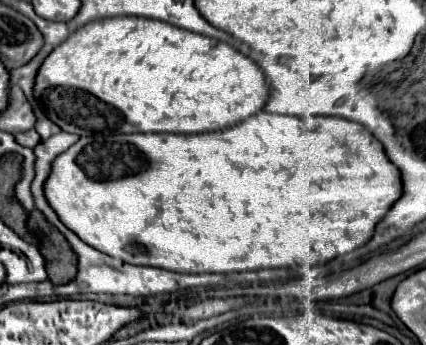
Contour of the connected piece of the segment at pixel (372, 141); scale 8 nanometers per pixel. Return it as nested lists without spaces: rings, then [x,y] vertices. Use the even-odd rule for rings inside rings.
[[[257,112],[245,122],[229,126],[221,132],[205,134],[111,134],[111,136],[85,136],[79,138],[69,150],[59,154],[51,162],[51,172],[43,184],[45,198],[55,210],[59,220],[81,236],[85,244],[105,252],[113,258],[125,260],[137,266],[157,266],[171,272],[183,274],[205,274],[205,272],[245,272],[261,268],[295,268],[295,266],[315,266],[325,264],[341,254],[347,254],[363,246],[369,236],[373,236],[377,222],[387,214],[387,210],[401,198],[401,174],[397,166],[387,158],[381,142],[361,124],[337,118],[337,116],[281,116]]]

